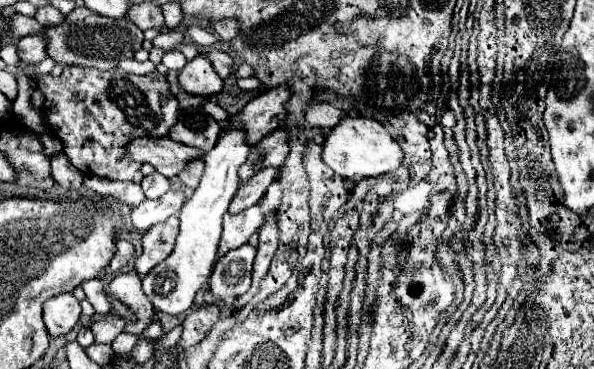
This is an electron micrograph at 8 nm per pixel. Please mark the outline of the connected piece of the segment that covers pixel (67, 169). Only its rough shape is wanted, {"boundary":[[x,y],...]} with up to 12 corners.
{"boundary":[[63,152],[51,158],[53,178],[63,188],[79,190],[83,172]]}

